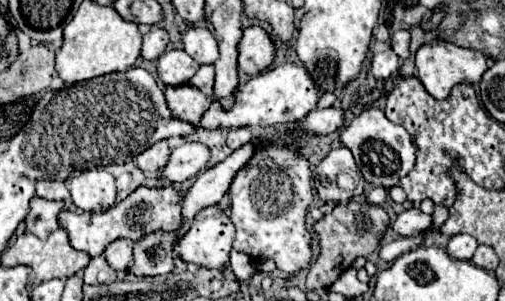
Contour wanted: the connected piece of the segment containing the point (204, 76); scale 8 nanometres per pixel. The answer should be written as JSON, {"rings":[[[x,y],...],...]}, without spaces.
{"rings":[[[203,64],[199,68],[199,72],[189,80],[189,84],[197,86],[207,98],[213,98],[213,80],[215,80],[215,72],[211,64]]]}

